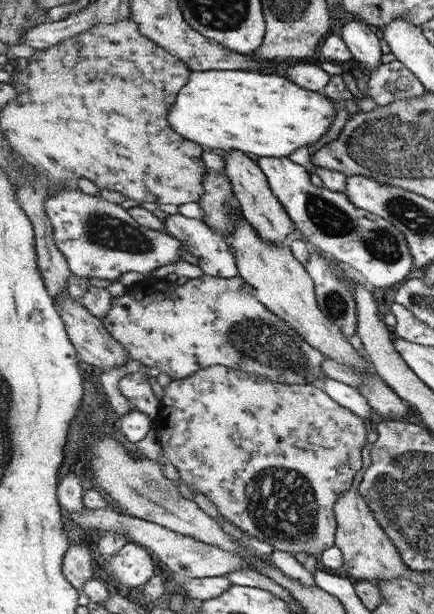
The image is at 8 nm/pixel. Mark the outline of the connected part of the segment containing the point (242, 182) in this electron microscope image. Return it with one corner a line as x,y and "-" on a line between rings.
238,150
224,151
224,168
222,172
229,177
232,185
233,198
238,202
239,210
242,216
253,225
259,237
268,243
282,244
281,242
294,230
294,221
288,218
286,210
280,206
281,201
278,200
276,194
272,194
273,189
268,188
265,172
256,162
252,162
250,158
246,158
246,154
238,152

